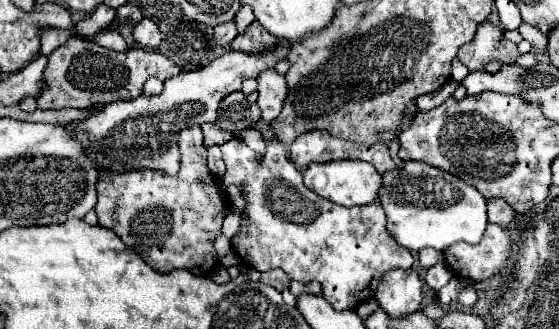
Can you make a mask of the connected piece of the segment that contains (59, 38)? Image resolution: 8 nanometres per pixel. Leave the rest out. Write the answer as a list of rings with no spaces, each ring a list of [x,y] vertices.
[[[45,29],[41,33],[41,53],[43,55],[51,55],[55,49],[59,49],[61,45],[65,45],[71,37],[75,37],[77,31],[69,29],[69,31],[59,31],[59,29]]]

